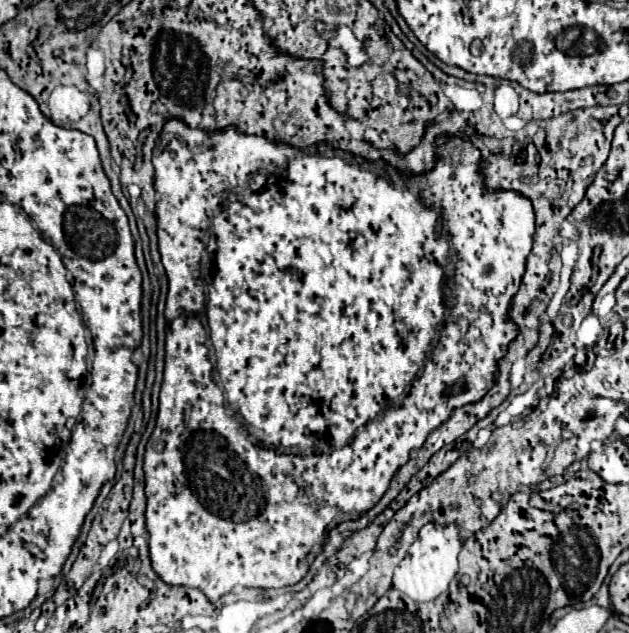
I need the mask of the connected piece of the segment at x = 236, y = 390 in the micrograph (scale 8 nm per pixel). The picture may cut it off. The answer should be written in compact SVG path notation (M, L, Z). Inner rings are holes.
M168 120L164 124L156 140L152 162L156 168L154 186L158 192L158 244L170 284L164 310L170 324L166 332L160 418L146 444L144 456L148 498L146 528L150 534L148 544L152 568L166 584L200 588L212 602L234 586L282 588L296 584L324 546L328 530L340 520L356 518L370 510L386 492L396 468L408 460L412 450L418 450L424 444L428 432L448 420L452 408L476 402L488 392L488 388L492 388L496 360L504 356L508 344L516 338L516 324L508 324L508 300L512 300L520 288L524 260L532 250L532 204L518 192L488 192L480 176L480 152L476 152L472 144L460 144L460 140L438 140L436 168L426 176L426 180L412 186L406 184L400 172L388 168L384 162L372 164L374 172L370 172L362 170L358 164L346 164L340 156L326 158L310 150L272 144L258 136L240 136L236 128L226 128L216 134L200 128L190 130L180 120ZM450 246L456 248L458 260L452 274L444 276ZM448 278L452 278L452 286L446 286ZM204 308L208 328L200 318ZM208 336L216 348L216 368L222 388L216 384L210 368L208 344L204 344ZM220 406L224 408L224 416L218 416Z

